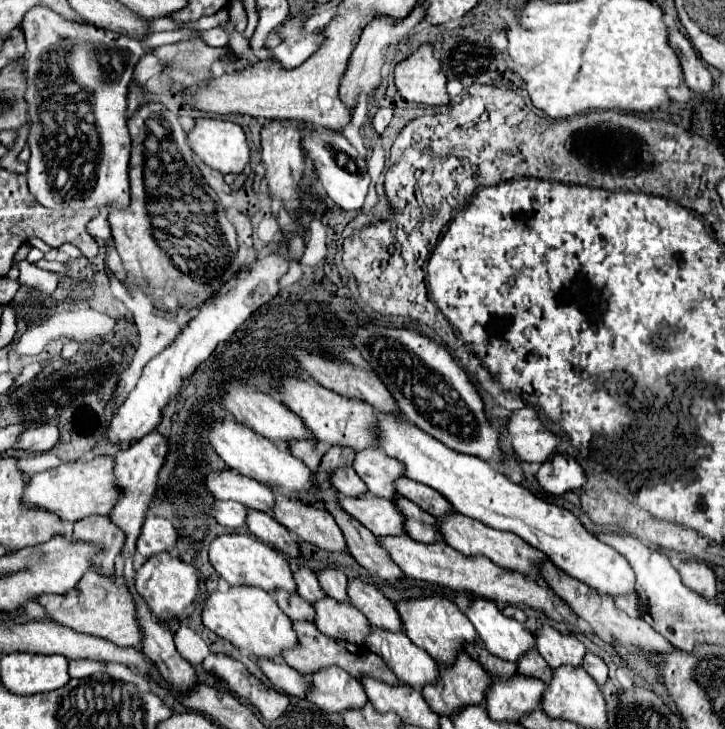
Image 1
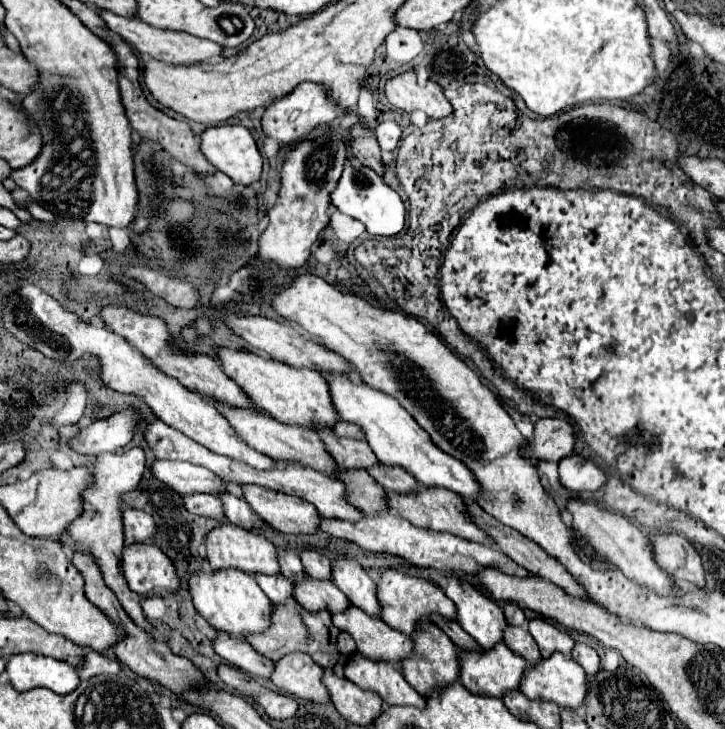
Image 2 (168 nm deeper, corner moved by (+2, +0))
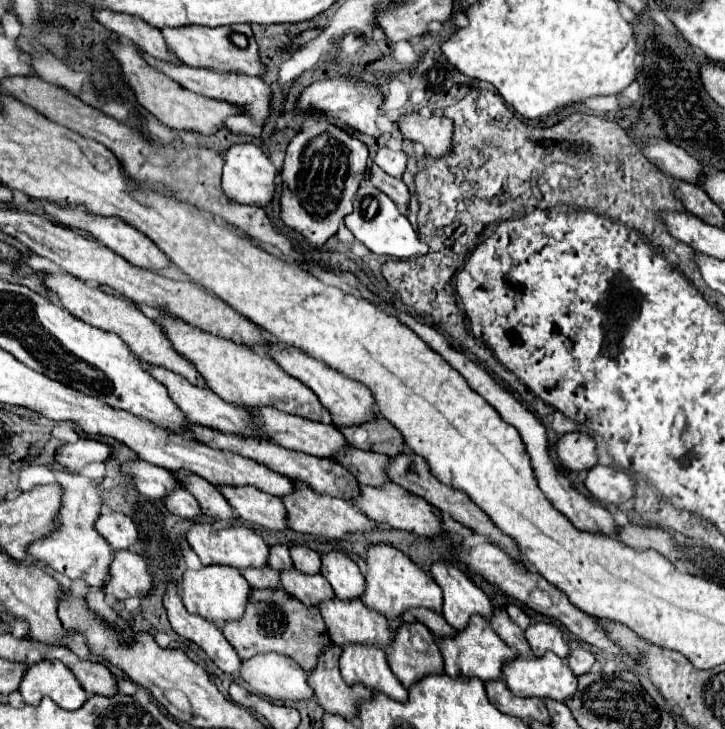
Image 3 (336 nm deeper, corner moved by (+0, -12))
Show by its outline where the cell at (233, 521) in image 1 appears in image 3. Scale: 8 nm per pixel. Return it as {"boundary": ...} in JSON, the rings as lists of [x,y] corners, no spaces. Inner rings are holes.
{"boundary":[[[177,488],[173,490],[167,498],[165,498],[165,504],[167,508],[179,516],[179,518],[187,518],[187,520],[193,520],[197,516],[201,516],[201,508],[199,508],[199,502],[195,500],[195,496],[191,496],[191,492],[183,490],[183,488]]]}

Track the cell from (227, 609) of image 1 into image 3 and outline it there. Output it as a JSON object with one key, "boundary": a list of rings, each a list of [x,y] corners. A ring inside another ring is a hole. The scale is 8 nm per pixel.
{"boundary":[[[203,566],[201,570],[187,570],[183,574],[183,604],[187,612],[203,616],[205,620],[211,620],[215,624],[241,620],[243,612],[247,608],[251,586],[247,580],[243,580],[241,572],[229,566]]]}

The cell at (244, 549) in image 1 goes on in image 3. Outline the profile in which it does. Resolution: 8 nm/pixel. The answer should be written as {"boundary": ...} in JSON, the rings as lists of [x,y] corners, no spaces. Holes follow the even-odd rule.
{"boundary":[[[195,524],[189,532],[187,532],[187,540],[191,544],[191,548],[195,550],[195,554],[201,558],[203,566],[211,566],[211,564],[223,564],[223,566],[231,566],[237,570],[245,570],[245,568],[265,568],[267,566],[267,556],[269,556],[269,546],[255,534],[251,532],[247,526],[237,526],[237,528],[223,528],[223,530],[213,530],[207,524]]]}

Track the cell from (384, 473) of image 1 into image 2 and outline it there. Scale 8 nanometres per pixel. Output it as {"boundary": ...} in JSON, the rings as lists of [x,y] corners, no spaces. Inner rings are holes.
{"boundary":[[[317,426],[315,432],[319,434],[321,442],[325,444],[325,450],[333,456],[339,468],[367,468],[379,462],[365,440],[339,438],[333,434],[333,428],[321,428],[321,426]]]}

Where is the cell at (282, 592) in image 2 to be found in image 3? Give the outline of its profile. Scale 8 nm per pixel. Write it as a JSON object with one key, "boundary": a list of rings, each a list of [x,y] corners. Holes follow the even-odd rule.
{"boundary":[[[269,566],[263,570],[257,568],[247,568],[241,572],[243,578],[251,584],[251,588],[261,588],[261,590],[279,590],[281,588],[281,580],[279,580],[279,572],[271,570]]]}

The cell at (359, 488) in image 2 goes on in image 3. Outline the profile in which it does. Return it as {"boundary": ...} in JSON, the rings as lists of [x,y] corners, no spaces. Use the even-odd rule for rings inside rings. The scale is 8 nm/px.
{"boundary":[[[195,426],[193,428],[193,436],[211,446],[211,448],[219,448],[219,450],[229,450],[247,458],[253,458],[261,464],[267,464],[269,468],[273,468],[275,472],[281,472],[293,480],[303,480],[313,492],[325,494],[325,496],[333,496],[333,498],[341,498],[347,502],[355,502],[355,498],[359,496],[361,488],[359,482],[355,480],[355,476],[351,476],[351,472],[347,472],[347,468],[343,468],[341,464],[337,464],[335,460],[329,458],[315,458],[303,452],[295,452],[295,450],[287,450],[281,448],[279,444],[269,444],[269,442],[261,442],[261,440],[251,440],[251,438],[241,438],[241,436],[231,436],[231,434],[223,434],[223,432],[215,432],[211,428],[203,428],[203,426]]]}

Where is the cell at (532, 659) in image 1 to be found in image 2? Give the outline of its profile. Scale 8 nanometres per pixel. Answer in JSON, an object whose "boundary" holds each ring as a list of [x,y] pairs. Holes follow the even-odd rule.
{"boundary":[[[507,626],[507,628],[505,628],[503,642],[505,642],[511,650],[519,652],[529,664],[537,664],[537,662],[541,660],[541,654],[539,654],[539,648],[537,648],[533,636],[531,636],[529,632],[517,628],[517,626]]]}

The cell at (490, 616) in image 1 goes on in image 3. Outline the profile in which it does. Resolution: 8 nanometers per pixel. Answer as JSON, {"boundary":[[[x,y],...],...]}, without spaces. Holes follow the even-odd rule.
{"boundary":[[[437,562],[433,564],[431,574],[443,590],[443,618],[455,630],[465,630],[471,616],[475,614],[485,620],[491,620],[491,600],[467,578],[467,574],[459,566],[449,562]]]}

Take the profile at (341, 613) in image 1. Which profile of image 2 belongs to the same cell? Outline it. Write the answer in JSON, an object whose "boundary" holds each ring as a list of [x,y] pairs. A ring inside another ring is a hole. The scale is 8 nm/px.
{"boundary":[[[309,576],[293,584],[293,598],[309,612],[327,608],[331,614],[337,614],[349,606],[347,596],[331,580],[315,580]]]}

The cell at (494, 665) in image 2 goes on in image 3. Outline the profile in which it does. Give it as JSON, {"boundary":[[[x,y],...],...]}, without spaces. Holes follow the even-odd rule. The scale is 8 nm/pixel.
{"boundary":[[[473,616],[469,626],[463,632],[457,632],[455,638],[439,638],[439,648],[445,660],[445,672],[451,678],[479,678],[481,682],[501,680],[503,668],[517,658],[517,652],[509,648],[499,636],[495,636],[493,628],[481,616]]]}

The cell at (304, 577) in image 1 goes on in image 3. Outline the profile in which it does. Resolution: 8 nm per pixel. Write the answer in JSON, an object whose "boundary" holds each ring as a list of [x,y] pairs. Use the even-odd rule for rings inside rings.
{"boundary":[[[273,546],[269,550],[269,560],[267,564],[271,568],[275,568],[277,572],[283,572],[283,570],[291,570],[293,568],[293,560],[289,556],[289,548],[287,546]]]}

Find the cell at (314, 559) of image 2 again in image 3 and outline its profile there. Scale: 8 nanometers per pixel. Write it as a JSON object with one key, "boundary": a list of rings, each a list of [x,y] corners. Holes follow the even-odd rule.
{"boundary":[[[291,546],[293,566],[303,574],[319,574],[321,572],[321,556],[307,546]]]}

